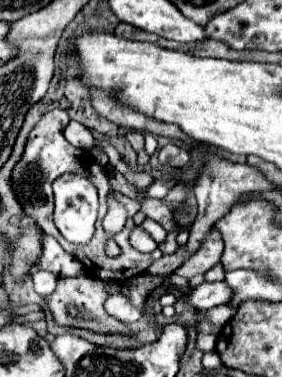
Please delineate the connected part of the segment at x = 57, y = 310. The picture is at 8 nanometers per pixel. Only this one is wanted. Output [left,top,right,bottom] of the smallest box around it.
[45,274,133,336]

